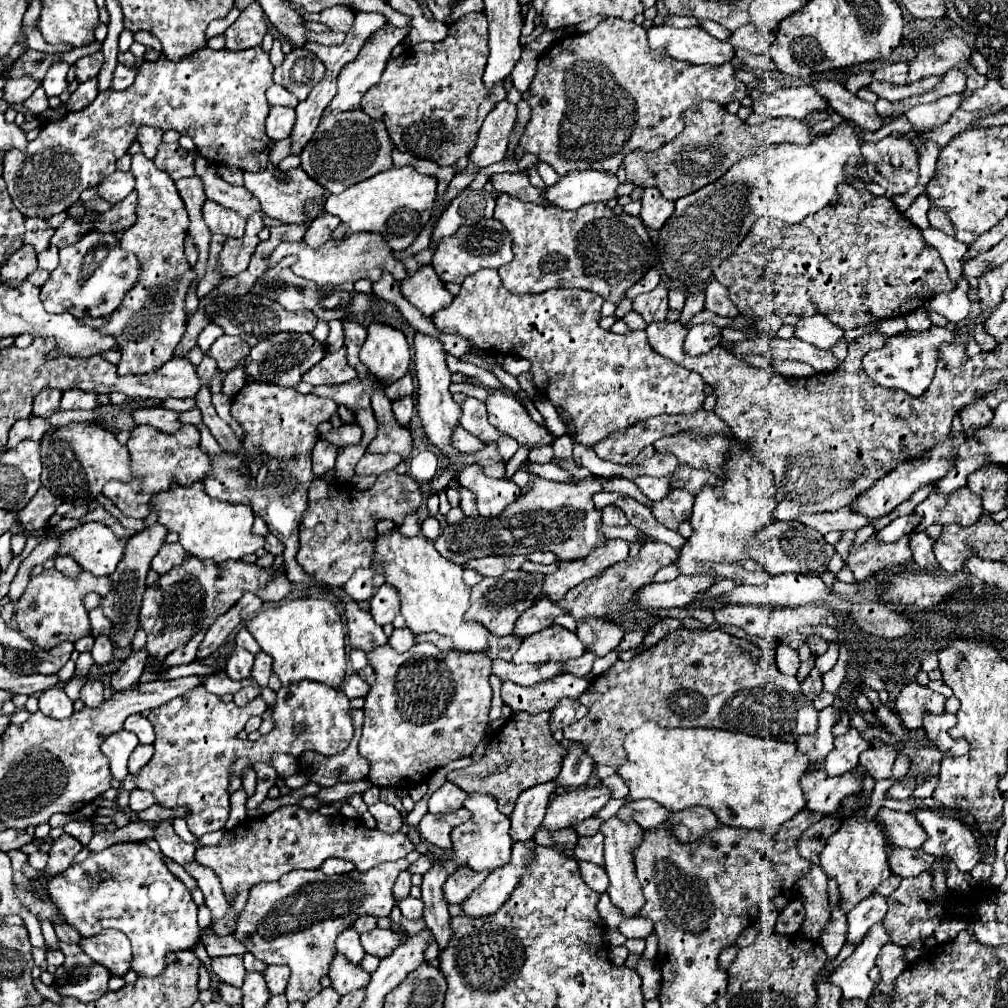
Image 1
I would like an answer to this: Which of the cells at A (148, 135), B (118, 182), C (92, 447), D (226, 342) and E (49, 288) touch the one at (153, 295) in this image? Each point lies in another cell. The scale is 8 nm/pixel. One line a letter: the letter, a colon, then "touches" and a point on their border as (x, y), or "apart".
A: touches (146, 156)
B: touches (134, 178)
C: apart
D: apart
E: touches (139, 278)

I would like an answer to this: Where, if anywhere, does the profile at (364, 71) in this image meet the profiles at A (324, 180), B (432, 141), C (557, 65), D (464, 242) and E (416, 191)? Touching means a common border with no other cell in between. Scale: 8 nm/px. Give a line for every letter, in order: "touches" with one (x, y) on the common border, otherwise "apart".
A: touches (342, 111)
B: touches (374, 84)
C: apart
D: apart
E: apart

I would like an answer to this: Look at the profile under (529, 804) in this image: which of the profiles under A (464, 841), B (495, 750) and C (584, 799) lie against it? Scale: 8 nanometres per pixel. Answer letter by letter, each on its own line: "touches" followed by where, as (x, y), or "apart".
A: touches (509, 829)
B: touches (526, 789)
C: touches (543, 817)

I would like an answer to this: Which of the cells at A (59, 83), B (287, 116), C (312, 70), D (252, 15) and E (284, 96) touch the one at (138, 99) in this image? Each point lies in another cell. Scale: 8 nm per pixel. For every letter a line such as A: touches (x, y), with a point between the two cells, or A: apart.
A: apart
B: touches (265, 124)
C: touches (272, 75)
D: touches (242, 49)
E: touches (265, 95)

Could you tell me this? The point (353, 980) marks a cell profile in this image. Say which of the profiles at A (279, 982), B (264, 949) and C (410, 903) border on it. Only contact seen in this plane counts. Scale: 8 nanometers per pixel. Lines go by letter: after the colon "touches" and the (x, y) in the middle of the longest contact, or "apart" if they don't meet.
A: apart
B: touches (330, 962)
C: apart

